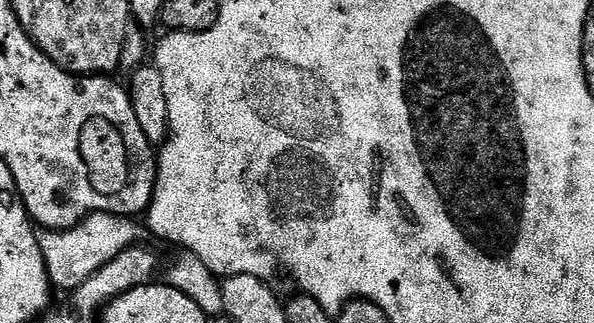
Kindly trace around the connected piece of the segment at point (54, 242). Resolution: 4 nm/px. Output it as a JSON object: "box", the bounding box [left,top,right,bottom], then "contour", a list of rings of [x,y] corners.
{"box":[40,213,134,291],"contour":[[[94,213],[78,220],[70,229],[45,231],[40,234],[41,255],[49,284],[54,290],[72,291],[95,275],[111,259],[123,251],[134,248],[133,224],[129,219],[115,217],[111,213]]]}

